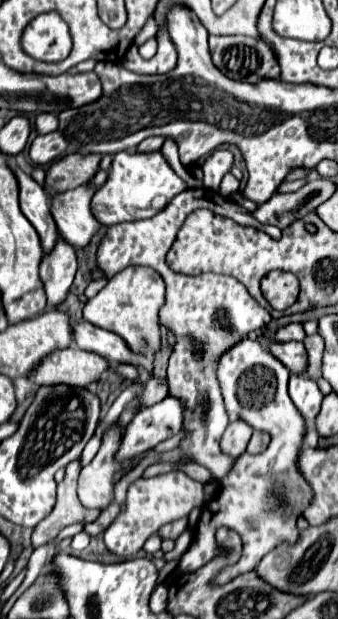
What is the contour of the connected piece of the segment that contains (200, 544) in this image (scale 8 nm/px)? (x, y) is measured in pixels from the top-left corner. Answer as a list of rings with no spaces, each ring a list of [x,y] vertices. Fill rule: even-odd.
[[[243,339],[219,359],[217,377],[221,381],[227,411],[243,419],[254,430],[269,433],[271,443],[269,449],[259,455],[239,455],[229,473],[219,481],[221,489],[209,503],[203,505],[193,541],[181,557],[181,573],[191,573],[199,565],[207,563],[211,557],[211,539],[215,541],[215,531],[219,527],[229,527],[239,533],[243,541],[243,573],[253,571],[277,545],[297,541],[297,517],[313,499],[311,485],[297,467],[307,427],[287,393],[289,369],[257,341]]]

